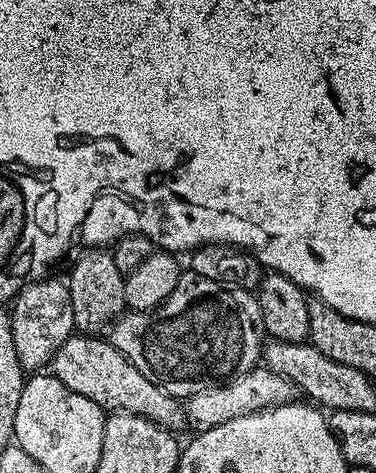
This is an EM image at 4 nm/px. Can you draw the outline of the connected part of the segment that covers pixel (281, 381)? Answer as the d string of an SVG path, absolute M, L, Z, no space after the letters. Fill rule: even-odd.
M258 368L256 370L242 369L236 376L216 386L209 386L197 394L189 395L183 409L190 423L194 422L197 428L208 428L210 426L218 426L219 424L227 424L227 420L235 420L239 416L247 416L260 410L270 410L273 406L285 406L289 402L294 401L298 397L298 394L297 387L292 386L287 379L275 372L264 368Z

